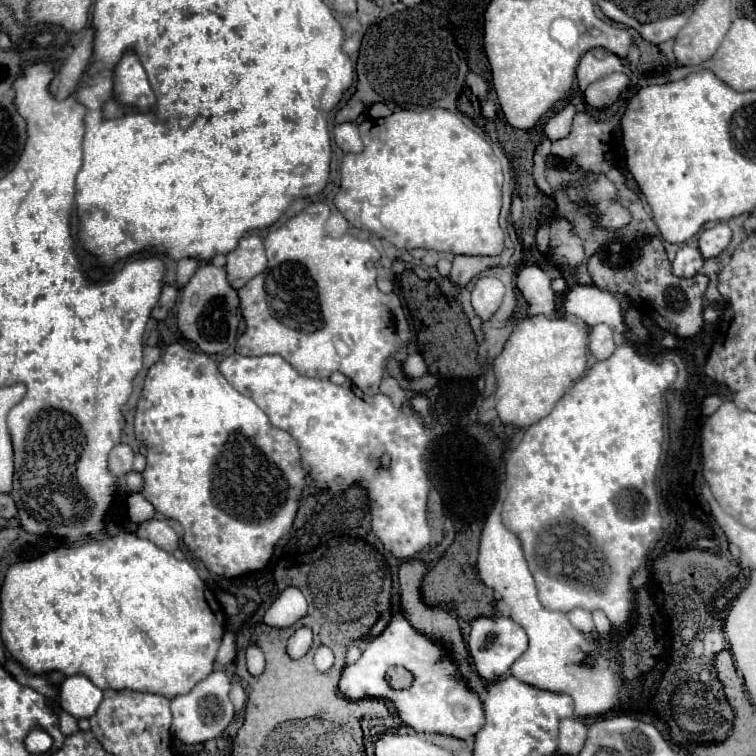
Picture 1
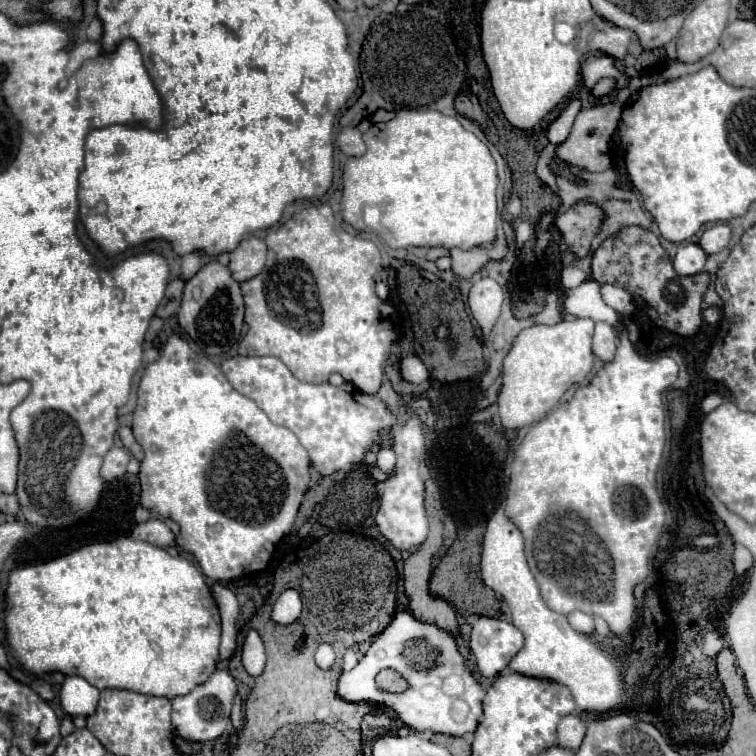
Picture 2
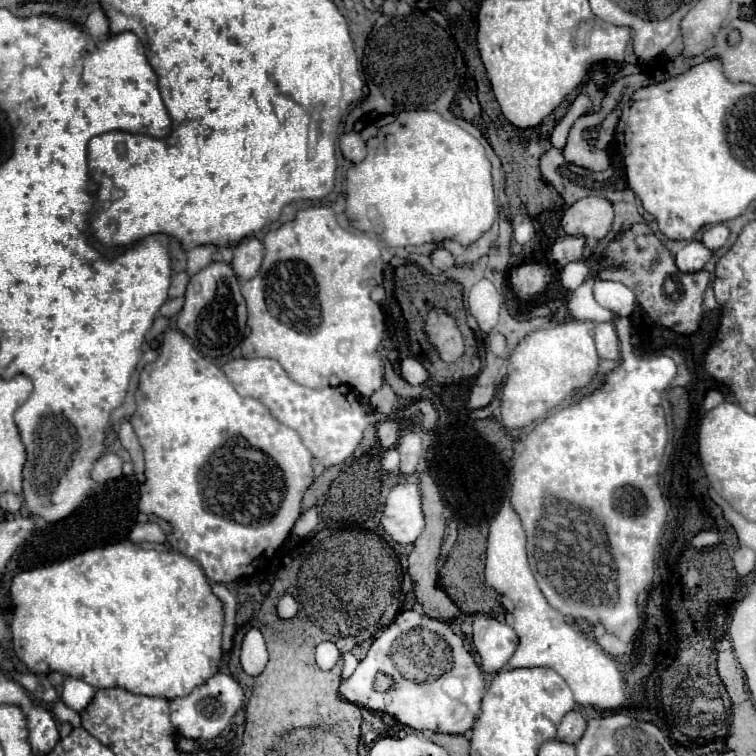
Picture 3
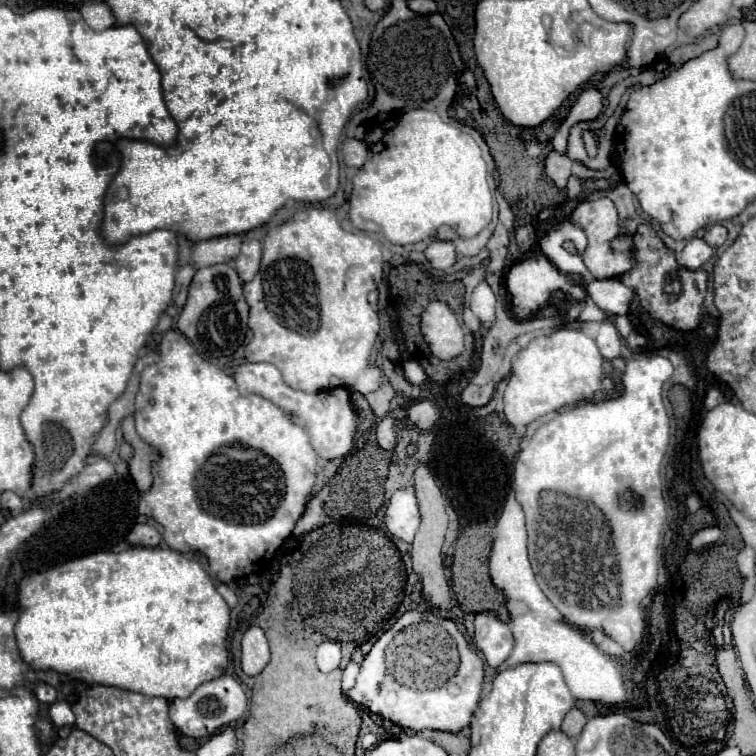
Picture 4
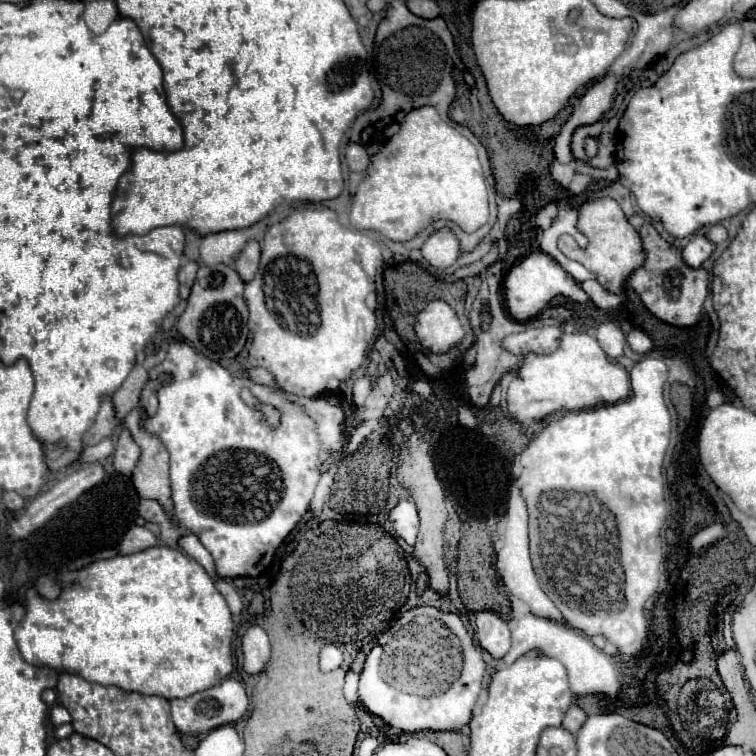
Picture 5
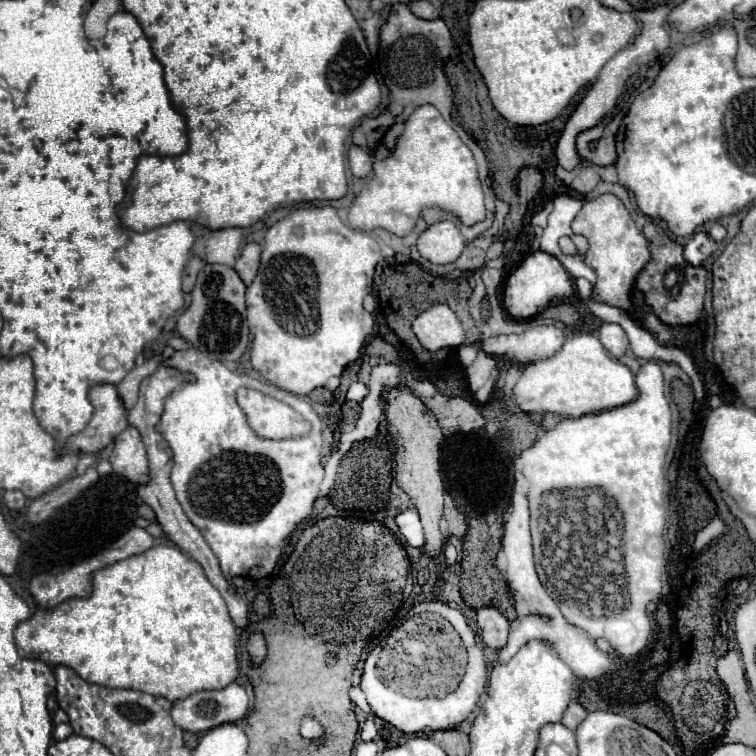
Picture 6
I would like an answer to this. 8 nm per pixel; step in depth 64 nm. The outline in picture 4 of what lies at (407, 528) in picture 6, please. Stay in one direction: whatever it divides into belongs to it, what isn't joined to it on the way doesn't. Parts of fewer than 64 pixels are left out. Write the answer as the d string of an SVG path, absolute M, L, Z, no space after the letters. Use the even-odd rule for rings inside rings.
M412 488L396 490L390 498L390 504L386 508L384 524L392 536L396 536L402 542L412 542L416 536L416 530L420 526L420 512L416 494Z

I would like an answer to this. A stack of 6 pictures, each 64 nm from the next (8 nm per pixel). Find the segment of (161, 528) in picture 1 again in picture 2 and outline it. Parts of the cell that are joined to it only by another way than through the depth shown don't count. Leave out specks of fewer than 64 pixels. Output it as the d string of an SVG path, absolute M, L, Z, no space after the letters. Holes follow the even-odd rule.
M148 520L138 524L132 532L132 538L156 544L160 548L168 548L174 544L174 534L162 520Z

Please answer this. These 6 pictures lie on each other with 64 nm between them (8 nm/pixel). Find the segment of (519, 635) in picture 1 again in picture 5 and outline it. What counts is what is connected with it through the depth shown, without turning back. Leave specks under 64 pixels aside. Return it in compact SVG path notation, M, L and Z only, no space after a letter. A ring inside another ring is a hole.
M494 612L476 614L476 638L492 658L504 658L510 650L508 624Z

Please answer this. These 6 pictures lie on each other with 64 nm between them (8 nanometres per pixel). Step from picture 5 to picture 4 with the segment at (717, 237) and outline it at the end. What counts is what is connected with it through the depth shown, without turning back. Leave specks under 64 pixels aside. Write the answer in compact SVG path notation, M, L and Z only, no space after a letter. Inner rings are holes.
M716 224L716 226L710 226L704 234L704 242L710 244L712 248L718 248L726 242L726 236L728 236L728 230L722 226L722 224Z

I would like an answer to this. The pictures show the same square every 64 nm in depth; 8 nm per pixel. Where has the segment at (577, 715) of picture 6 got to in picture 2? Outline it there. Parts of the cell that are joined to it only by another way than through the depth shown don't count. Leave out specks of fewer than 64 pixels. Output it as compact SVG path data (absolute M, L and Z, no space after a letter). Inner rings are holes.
M574 714L564 716L558 724L558 746L576 752L576 748L580 748L584 740L584 732L586 732L586 724L582 718Z

